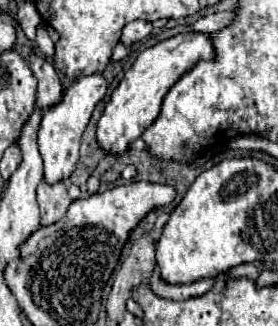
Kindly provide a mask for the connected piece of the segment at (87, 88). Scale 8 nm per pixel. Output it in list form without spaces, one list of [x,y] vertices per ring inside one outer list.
[[[92,74],[82,76],[74,80],[68,88],[64,88],[64,94],[58,104],[44,110],[40,130],[38,130],[38,148],[44,160],[44,180],[48,184],[54,184],[58,180],[68,180],[72,174],[76,162],[78,162],[78,150],[80,150],[80,138],[90,122],[90,116],[96,108],[96,104],[104,98],[108,90],[108,80],[104,74]]]

